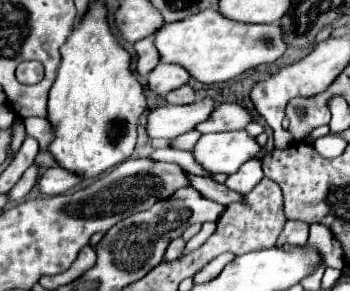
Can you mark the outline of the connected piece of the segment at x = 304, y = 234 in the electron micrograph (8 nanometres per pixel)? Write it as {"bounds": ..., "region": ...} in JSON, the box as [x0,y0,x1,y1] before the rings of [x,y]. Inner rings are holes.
{"bounds":[277,220,309,248],"region":[[[289,220],[281,232],[281,236],[277,238],[277,248],[281,248],[283,244],[291,244],[291,246],[303,246],[309,238],[309,226],[305,222],[295,222]]]}

